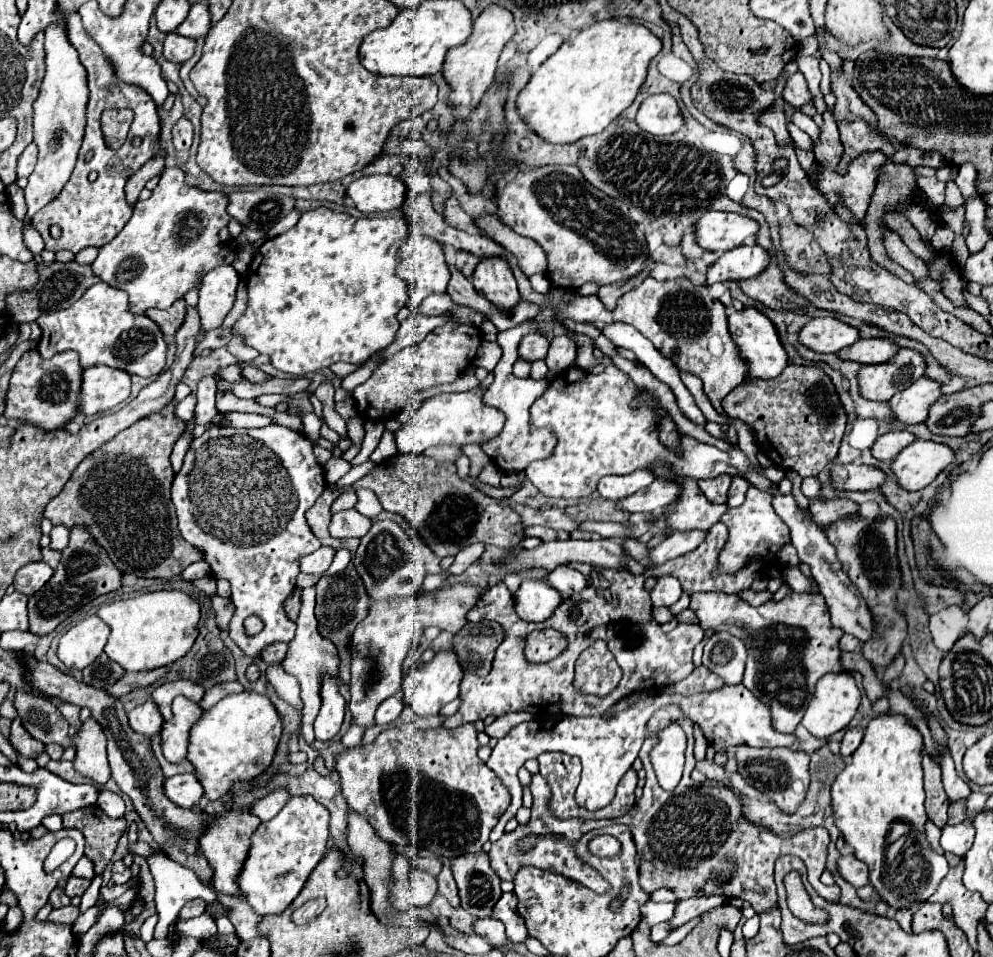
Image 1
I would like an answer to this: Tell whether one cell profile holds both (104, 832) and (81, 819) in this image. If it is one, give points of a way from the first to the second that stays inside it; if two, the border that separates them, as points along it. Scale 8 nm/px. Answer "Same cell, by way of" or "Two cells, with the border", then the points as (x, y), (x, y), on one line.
Same cell, by way of (93, 825)

